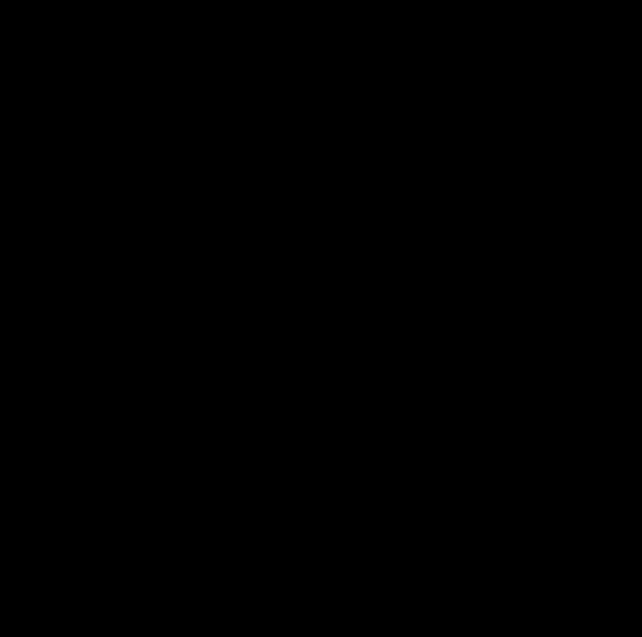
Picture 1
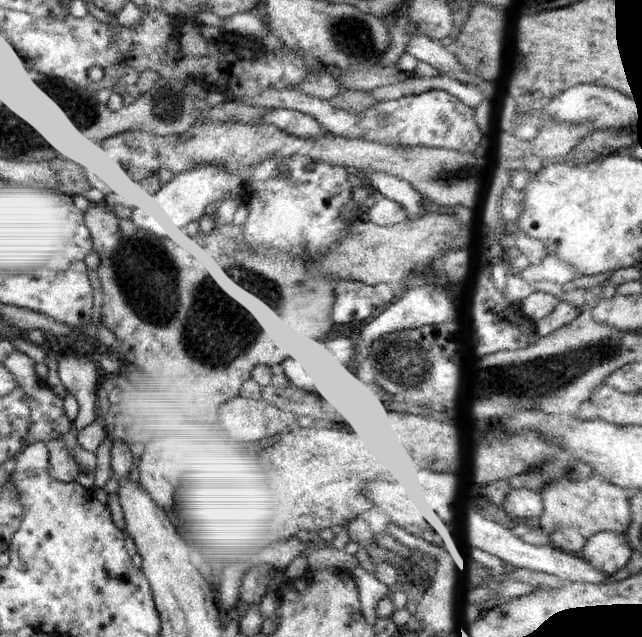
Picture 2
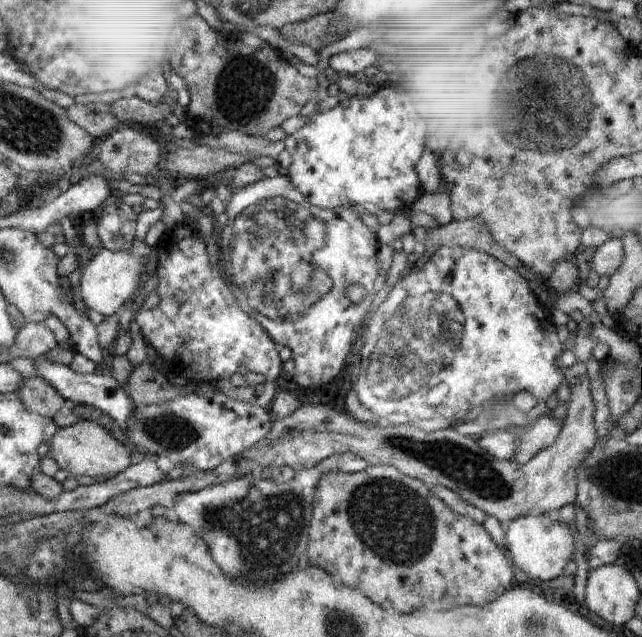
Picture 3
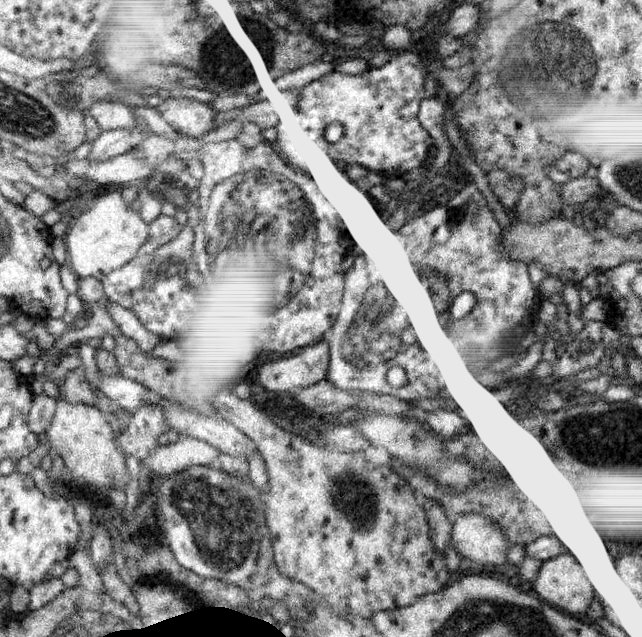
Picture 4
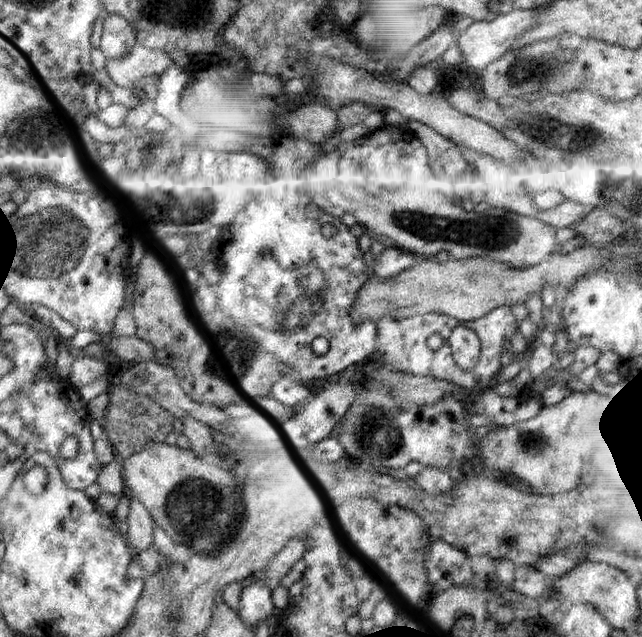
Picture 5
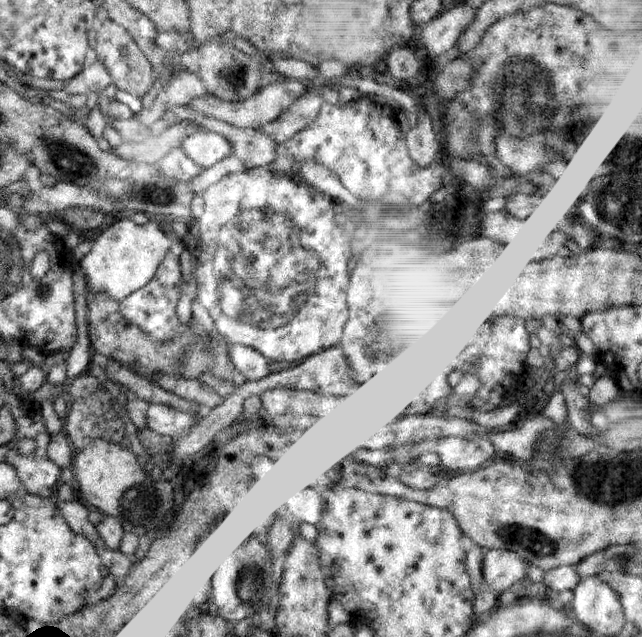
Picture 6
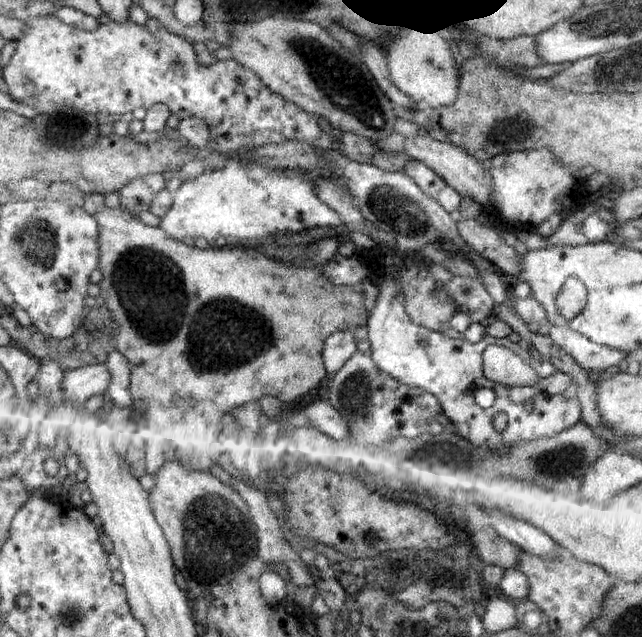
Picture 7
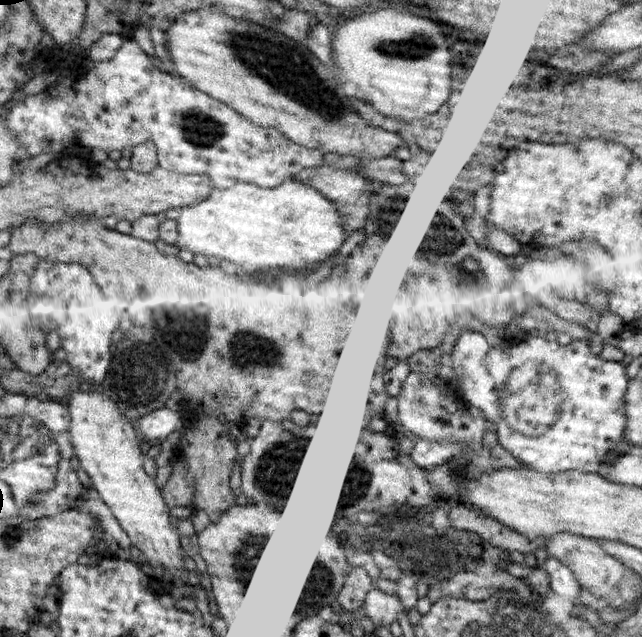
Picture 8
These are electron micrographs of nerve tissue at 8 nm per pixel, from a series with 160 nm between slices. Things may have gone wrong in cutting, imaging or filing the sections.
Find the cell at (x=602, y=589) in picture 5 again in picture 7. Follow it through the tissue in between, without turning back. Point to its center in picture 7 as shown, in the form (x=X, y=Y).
(x=571, y=593)

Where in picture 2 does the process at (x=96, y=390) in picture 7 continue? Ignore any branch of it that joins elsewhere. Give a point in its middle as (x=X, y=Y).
(x=80, y=376)

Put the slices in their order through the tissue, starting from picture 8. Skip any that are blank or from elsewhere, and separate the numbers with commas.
8, 7, 2, 5, 6, 4, 3

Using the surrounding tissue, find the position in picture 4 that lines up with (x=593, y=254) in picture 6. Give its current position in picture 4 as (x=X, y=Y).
(x=595, y=217)

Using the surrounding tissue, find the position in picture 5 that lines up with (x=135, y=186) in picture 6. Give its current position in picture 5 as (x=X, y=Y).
(x=143, y=202)

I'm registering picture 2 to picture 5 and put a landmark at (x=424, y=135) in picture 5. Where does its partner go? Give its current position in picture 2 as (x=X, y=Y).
(x=446, y=78)

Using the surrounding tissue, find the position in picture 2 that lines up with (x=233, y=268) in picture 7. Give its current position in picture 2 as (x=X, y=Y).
(x=236, y=233)

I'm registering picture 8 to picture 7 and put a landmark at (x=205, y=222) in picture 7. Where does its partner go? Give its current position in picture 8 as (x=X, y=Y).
(x=206, y=254)

